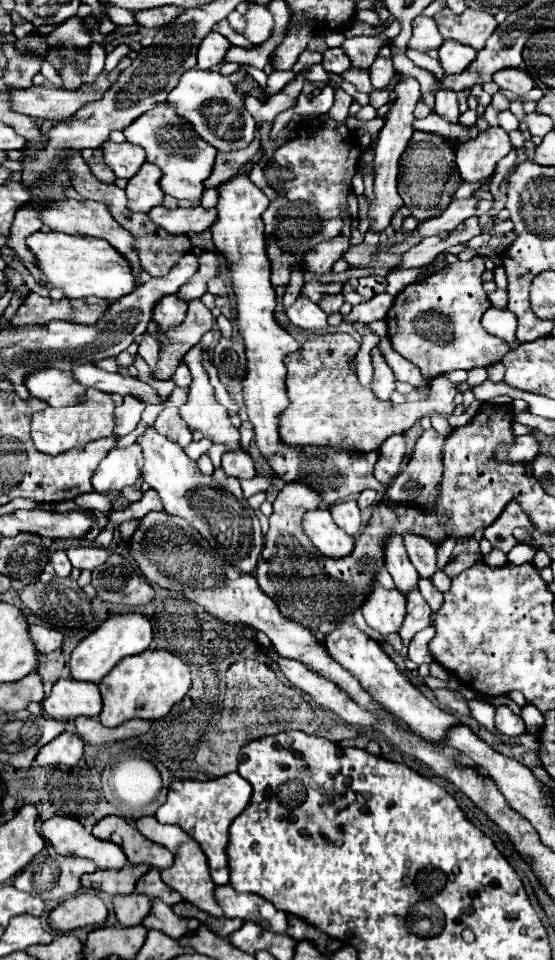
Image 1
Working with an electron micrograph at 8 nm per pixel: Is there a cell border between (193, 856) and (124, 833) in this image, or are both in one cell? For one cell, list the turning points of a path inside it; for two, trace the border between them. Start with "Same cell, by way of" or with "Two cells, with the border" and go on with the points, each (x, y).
Two cells, with the border (133, 824), (140, 831), (140, 834), (143, 834), (148, 840), (156, 842), (156, 844), (165, 846), (174, 855), (173, 866), (161, 871)

